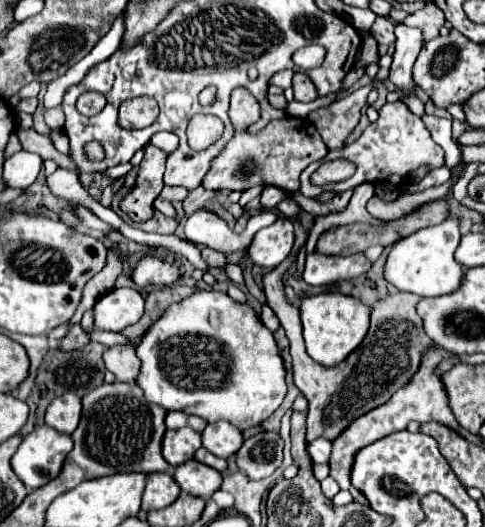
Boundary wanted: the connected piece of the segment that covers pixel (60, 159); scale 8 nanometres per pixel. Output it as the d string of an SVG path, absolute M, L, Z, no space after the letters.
M33 127L31 129L17 129L17 137L19 137L23 149L37 153L41 159L53 159L53 161L59 163L59 167L65 167L69 171L75 171L75 165L71 163L71 159L67 155L61 155L53 147L51 139L45 137L45 135L39 135Z

